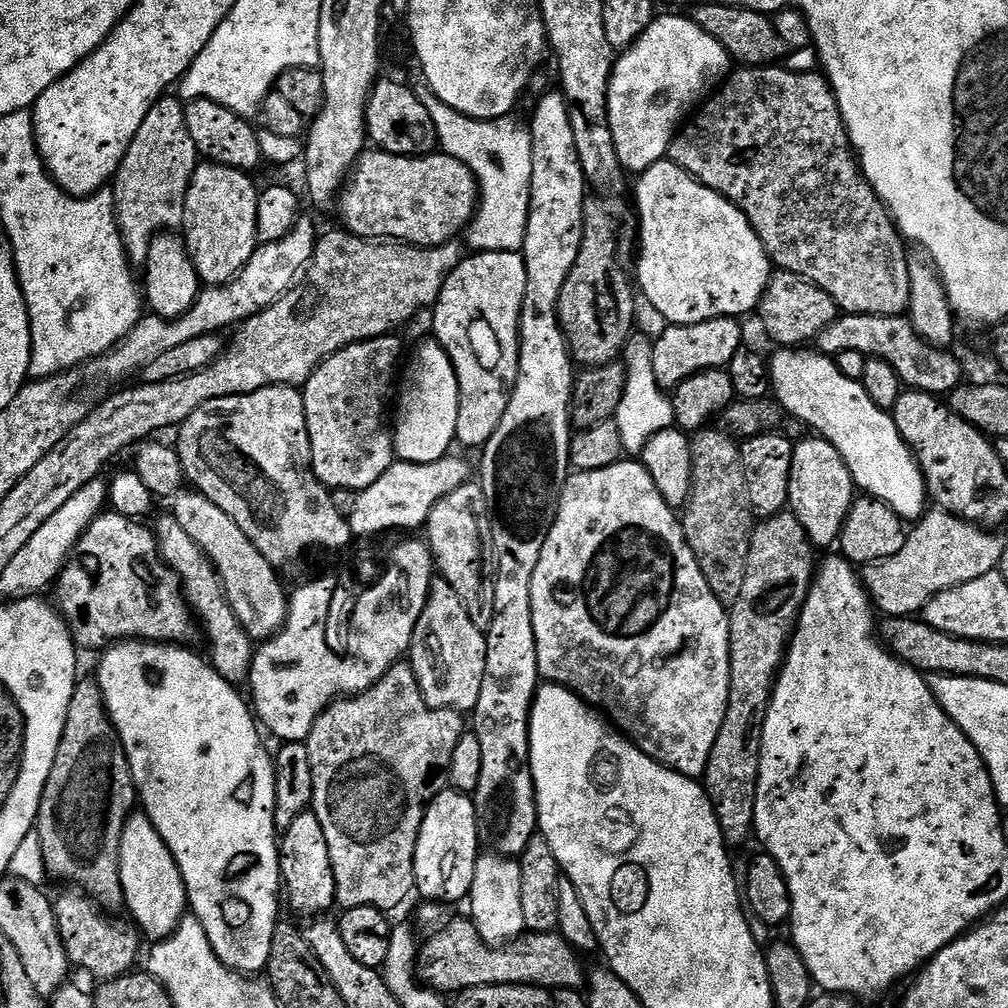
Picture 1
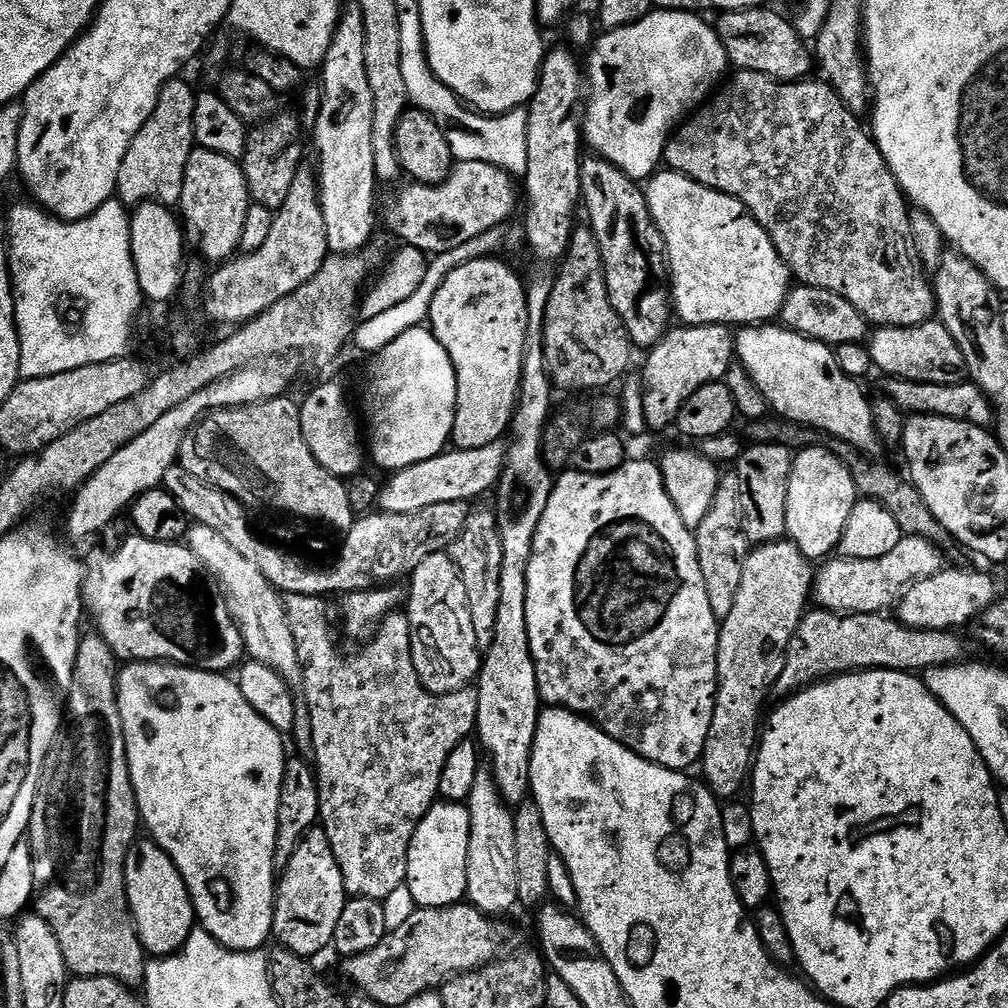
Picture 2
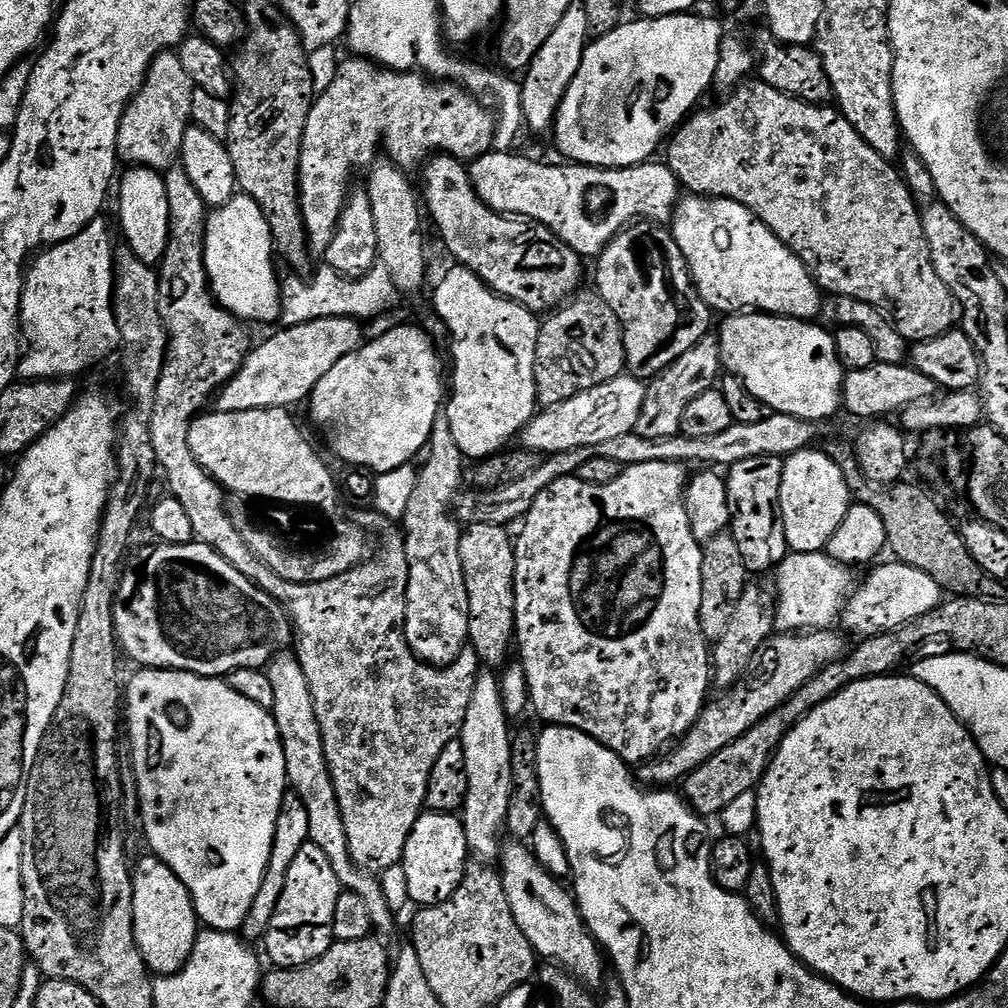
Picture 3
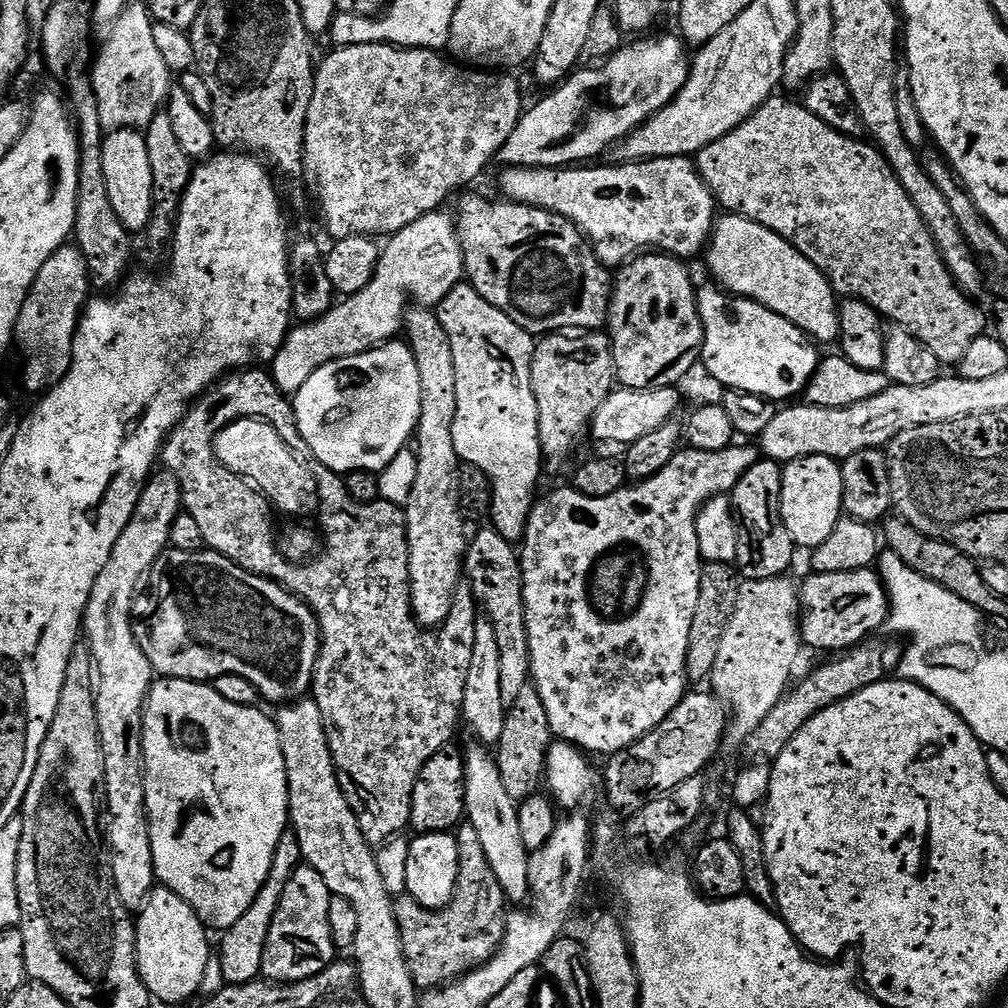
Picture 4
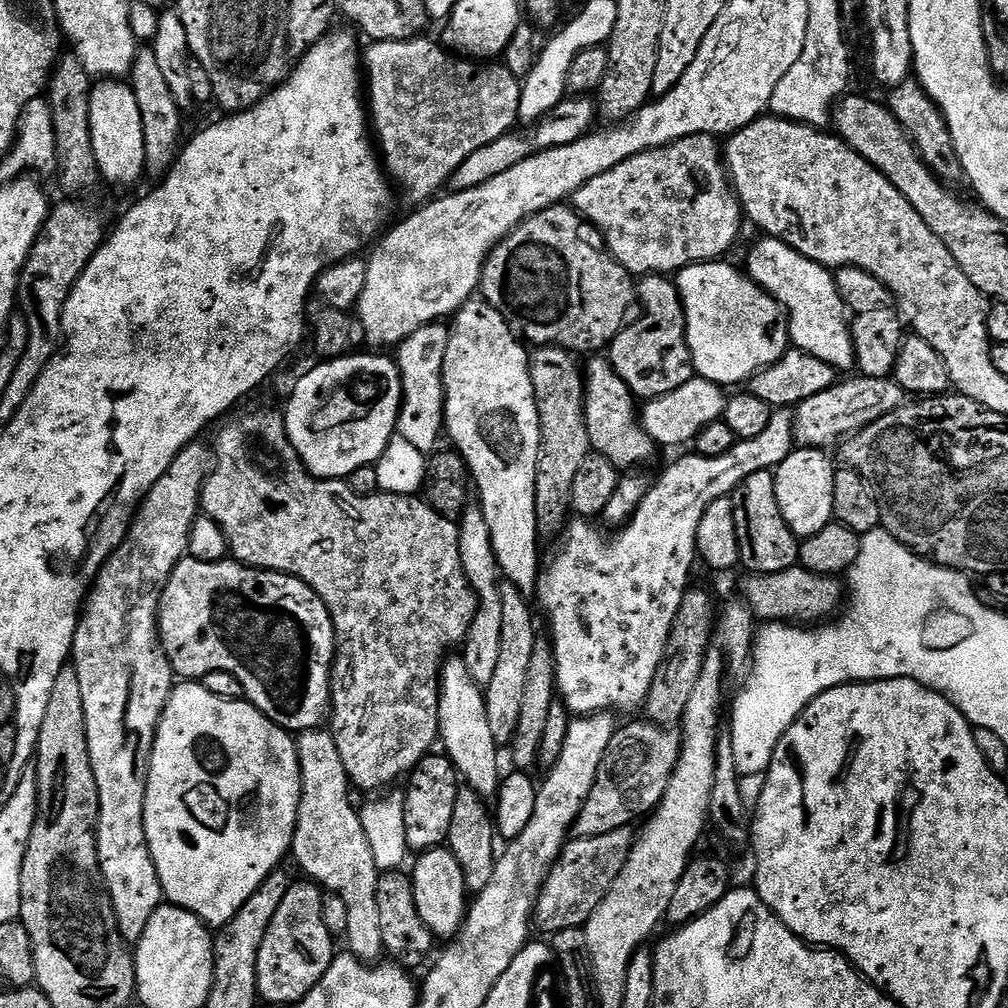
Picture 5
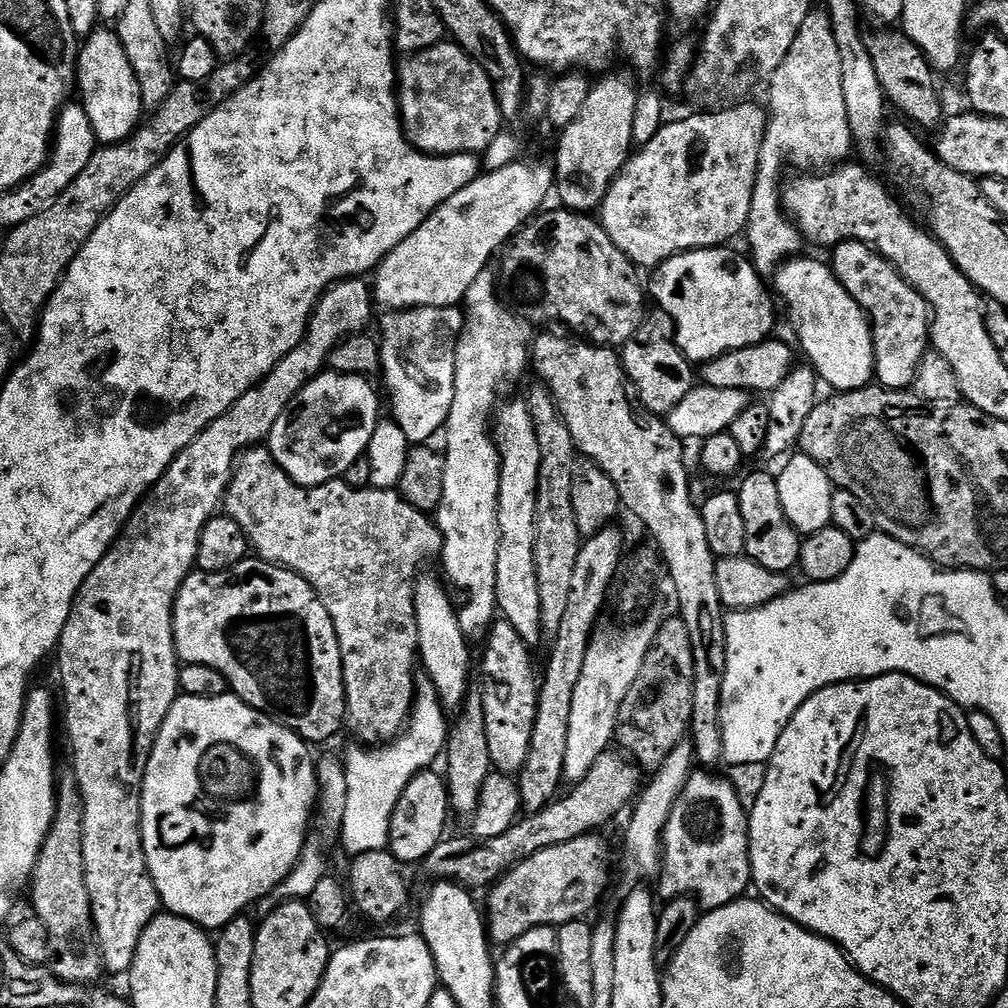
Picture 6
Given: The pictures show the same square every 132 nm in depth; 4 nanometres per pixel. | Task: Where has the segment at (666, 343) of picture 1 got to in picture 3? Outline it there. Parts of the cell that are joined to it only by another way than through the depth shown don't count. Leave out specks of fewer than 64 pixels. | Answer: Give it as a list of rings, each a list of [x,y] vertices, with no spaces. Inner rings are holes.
[[[708,333],[685,354],[656,376],[645,389],[642,414],[636,423],[636,432],[642,438],[657,440],[681,433],[682,415],[690,402],[706,389],[712,388],[722,372],[723,356],[717,335]],[[720,372],[720,373],[719,373]]]

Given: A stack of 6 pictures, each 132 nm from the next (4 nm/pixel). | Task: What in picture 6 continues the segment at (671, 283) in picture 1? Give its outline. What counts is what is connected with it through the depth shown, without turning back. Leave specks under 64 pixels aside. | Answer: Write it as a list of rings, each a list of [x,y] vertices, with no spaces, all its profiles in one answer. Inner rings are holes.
[[[793,258],[784,261],[774,273],[776,292],[784,299],[788,307],[788,316],[792,319],[792,328],[800,339],[800,348],[808,355],[807,363],[814,369],[817,377],[824,380],[837,393],[853,392],[867,388],[873,383],[874,346],[872,345],[872,326],[863,310],[854,302],[854,298],[840,285],[838,278],[827,263],[820,260],[800,260]]]

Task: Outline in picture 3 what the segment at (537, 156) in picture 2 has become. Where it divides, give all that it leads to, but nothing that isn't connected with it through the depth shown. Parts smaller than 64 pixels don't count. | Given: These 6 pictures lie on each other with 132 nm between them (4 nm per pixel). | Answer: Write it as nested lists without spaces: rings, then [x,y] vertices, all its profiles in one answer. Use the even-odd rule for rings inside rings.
[[[574,2],[566,10],[566,14],[562,14],[562,22],[554,26],[550,38],[546,38],[546,42],[523,73],[520,89],[522,90],[522,110],[527,131],[548,133],[553,131],[562,98],[582,66],[588,39],[586,10],[583,3]]]

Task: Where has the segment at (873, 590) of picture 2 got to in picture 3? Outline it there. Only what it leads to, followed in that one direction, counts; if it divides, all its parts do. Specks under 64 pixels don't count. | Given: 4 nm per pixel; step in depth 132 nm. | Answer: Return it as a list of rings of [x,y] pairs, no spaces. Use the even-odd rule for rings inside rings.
[[[789,551],[774,570],[776,576],[776,623],[784,634],[799,634],[805,630],[828,630],[841,619],[848,597],[854,591],[853,569],[839,564],[823,552]]]

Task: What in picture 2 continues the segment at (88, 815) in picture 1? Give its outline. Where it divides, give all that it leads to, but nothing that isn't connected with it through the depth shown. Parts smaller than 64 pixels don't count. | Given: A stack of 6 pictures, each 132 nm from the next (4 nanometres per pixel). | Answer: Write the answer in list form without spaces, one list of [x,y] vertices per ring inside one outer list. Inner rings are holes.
[[[99,634],[81,635],[80,645],[76,651],[76,661],[74,662],[74,674],[72,675],[72,689],[66,697],[66,715],[62,720],[62,727],[56,736],[56,741],[46,754],[44,769],[38,782],[38,790],[34,798],[34,810],[30,814],[30,822],[26,839],[32,848],[32,861],[34,862],[34,912],[41,916],[54,930],[54,938],[58,938],[58,946],[62,946],[62,958],[66,958],[66,966],[69,973],[76,976],[105,976],[110,979],[117,979],[118,982],[129,986],[136,986],[143,981],[144,965],[146,963],[146,953],[140,945],[140,936],[136,932],[136,923],[130,910],[128,901],[128,883],[124,877],[124,867],[126,866],[126,854],[137,843],[136,827],[141,827],[140,812],[136,809],[136,795],[134,786],[130,778],[128,769],[128,751],[124,741],[124,727],[120,717],[120,707],[118,706],[118,694],[116,686],[118,683],[118,661],[116,655],[110,650],[110,646]]]

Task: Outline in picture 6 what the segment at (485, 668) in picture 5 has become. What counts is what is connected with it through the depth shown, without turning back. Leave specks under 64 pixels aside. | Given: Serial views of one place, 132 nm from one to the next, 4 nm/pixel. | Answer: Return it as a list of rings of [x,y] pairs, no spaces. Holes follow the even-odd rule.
[[[486,270],[474,278],[474,286],[463,298],[462,311],[465,315],[464,329],[456,341],[456,369],[454,370],[454,400],[446,427],[443,429],[442,451],[446,462],[446,482],[442,482],[442,502],[434,513],[444,545],[438,553],[444,559],[444,572],[468,595],[468,603],[458,610],[459,626],[470,640],[485,637],[492,621],[497,617],[496,575],[498,574],[498,490],[500,489],[500,455],[496,449],[493,433],[490,431],[490,417],[497,411],[504,391],[516,384],[530,368],[530,335],[525,321],[506,307],[499,291],[495,271]]]

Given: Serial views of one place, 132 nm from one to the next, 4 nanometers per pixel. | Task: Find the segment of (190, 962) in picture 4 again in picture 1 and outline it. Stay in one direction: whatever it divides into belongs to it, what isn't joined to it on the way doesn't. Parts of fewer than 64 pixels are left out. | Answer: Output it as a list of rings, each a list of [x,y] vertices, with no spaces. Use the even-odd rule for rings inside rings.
[[[133,811],[127,822],[124,824],[122,836],[120,838],[120,881],[124,891],[124,908],[129,912],[131,923],[145,937],[149,936],[149,941],[159,942],[171,936],[176,927],[180,924],[180,919],[189,911],[188,891],[184,885],[182,874],[176,865],[176,859],[170,854],[166,842],[154,830],[150,818],[144,815],[143,811]]]

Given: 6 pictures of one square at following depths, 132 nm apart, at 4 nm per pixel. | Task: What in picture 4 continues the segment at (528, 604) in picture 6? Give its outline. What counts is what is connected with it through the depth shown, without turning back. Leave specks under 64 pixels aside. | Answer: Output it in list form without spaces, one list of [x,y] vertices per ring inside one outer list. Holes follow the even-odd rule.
[[[467,282],[457,284],[454,290],[450,290],[450,294],[446,294],[444,301],[438,305],[438,315],[446,334],[450,338],[450,346],[454,350],[454,370],[458,374],[458,410],[454,414],[454,450],[458,450],[463,463],[478,466],[478,470],[485,472],[492,482],[491,527],[495,528],[498,534],[502,534],[502,538],[513,542],[523,541],[524,527],[528,524],[528,516],[532,513],[534,503],[532,491],[535,490],[536,483],[540,480],[540,460],[542,461],[540,431],[538,430],[538,418],[540,415],[538,414],[538,402],[534,398],[534,390],[532,389],[532,356],[536,353],[533,333],[515,324],[502,310],[490,306],[490,302],[483,300],[472,289],[472,285]]]

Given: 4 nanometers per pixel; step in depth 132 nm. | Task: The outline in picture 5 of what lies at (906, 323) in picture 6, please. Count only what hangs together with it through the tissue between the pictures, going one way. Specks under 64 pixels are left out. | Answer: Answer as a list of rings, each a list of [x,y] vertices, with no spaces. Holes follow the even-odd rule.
[[[837,268],[834,275],[850,317],[852,345],[856,348],[855,367],[859,375],[870,378],[891,377],[900,353],[900,345],[906,339],[906,324],[897,301],[885,284],[878,282],[878,278],[861,268]]]

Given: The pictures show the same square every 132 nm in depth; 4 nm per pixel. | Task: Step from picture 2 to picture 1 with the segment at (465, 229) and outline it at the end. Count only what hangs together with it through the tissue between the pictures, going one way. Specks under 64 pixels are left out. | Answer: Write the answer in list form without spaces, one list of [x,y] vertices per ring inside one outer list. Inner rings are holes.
[[[368,150],[361,155],[357,165],[352,169],[339,197],[338,209],[340,208],[340,220],[345,229],[352,235],[361,237],[373,242],[396,241],[406,244],[415,244],[417,248],[436,248],[440,244],[446,244],[457,239],[456,235],[463,233],[468,225],[472,223],[472,218],[476,214],[478,207],[478,185],[475,176],[469,171],[466,165],[458,162],[452,156],[443,154],[429,154],[427,156],[395,156],[389,152],[379,150]]]

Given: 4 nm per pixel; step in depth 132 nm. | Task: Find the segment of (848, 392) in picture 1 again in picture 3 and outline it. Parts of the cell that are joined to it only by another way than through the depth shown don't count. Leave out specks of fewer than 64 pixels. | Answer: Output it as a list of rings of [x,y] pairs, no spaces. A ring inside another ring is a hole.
[[[755,310],[749,311],[747,314],[732,314],[727,317],[728,320],[718,330],[721,354],[723,356],[723,367],[729,373],[734,374],[746,386],[746,390],[750,390],[750,394],[754,394],[762,402],[766,402],[766,406],[770,406],[773,413],[781,412],[787,416],[797,416],[803,420],[813,422],[821,422],[820,420],[828,420],[836,411],[841,411],[842,397],[844,395],[844,378],[846,369],[840,363],[838,354],[836,353],[836,338],[831,331],[827,332],[824,328],[819,328],[819,323],[809,322],[806,320],[791,320],[789,316],[769,316],[763,312]]]

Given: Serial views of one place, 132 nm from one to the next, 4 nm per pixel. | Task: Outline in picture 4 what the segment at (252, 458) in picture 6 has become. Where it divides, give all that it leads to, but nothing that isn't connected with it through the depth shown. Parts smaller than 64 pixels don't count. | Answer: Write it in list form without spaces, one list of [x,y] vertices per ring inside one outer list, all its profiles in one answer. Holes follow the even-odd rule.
[[[240,370],[235,374],[229,375],[227,378],[221,379],[215,387],[199,397],[189,407],[184,419],[180,421],[176,429],[168,433],[162,449],[163,467],[167,471],[172,472],[174,478],[178,478],[178,486],[182,490],[182,498],[184,499],[182,505],[183,511],[188,512],[190,518],[194,518],[194,522],[198,522],[198,526],[202,529],[202,538],[204,539],[205,545],[211,551],[230,558],[230,562],[234,562],[239,568],[245,568],[255,576],[267,576],[269,580],[283,584],[288,591],[300,597],[315,612],[316,621],[320,623],[321,641],[320,653],[316,659],[316,669],[312,675],[310,696],[311,699],[316,701],[318,710],[322,710],[322,718],[326,726],[326,738],[330,742],[330,754],[336,763],[336,773],[340,779],[342,790],[346,794],[346,798],[358,818],[358,826],[363,830],[364,837],[368,839],[369,844],[383,846],[389,840],[399,837],[403,833],[400,831],[403,828],[407,829],[411,825],[414,782],[418,782],[418,774],[422,770],[422,766],[426,766],[426,762],[430,762],[430,758],[434,758],[434,754],[438,754],[438,750],[449,747],[453,743],[452,735],[455,734],[456,727],[461,727],[461,712],[463,710],[464,695],[466,694],[466,676],[470,669],[470,658],[473,657],[475,624],[478,617],[478,601],[473,596],[471,587],[461,586],[457,588],[456,602],[450,610],[449,616],[439,626],[436,632],[438,633],[436,640],[427,640],[423,636],[422,633],[424,632],[412,612],[412,586],[408,583],[408,520],[404,517],[404,508],[401,505],[392,504],[381,498],[374,498],[369,504],[363,504],[362,501],[355,500],[352,497],[351,490],[344,485],[345,477],[341,473],[332,472],[323,466],[317,467],[314,475],[316,477],[316,495],[318,497],[320,524],[324,527],[324,540],[328,545],[325,548],[323,545],[319,555],[309,559],[307,562],[296,563],[289,560],[280,551],[277,533],[275,531],[272,533],[272,512],[274,513],[274,508],[268,497],[259,488],[255,488],[253,484],[249,484],[248,481],[243,480],[238,474],[234,474],[216,456],[216,436],[225,426],[233,424],[235,420],[266,420],[274,426],[274,430],[278,430],[282,434],[282,438],[291,448],[297,450],[304,448],[304,440],[301,438],[300,431],[296,425],[296,415],[294,414],[292,400],[276,385],[276,380],[272,377],[271,371]]]

